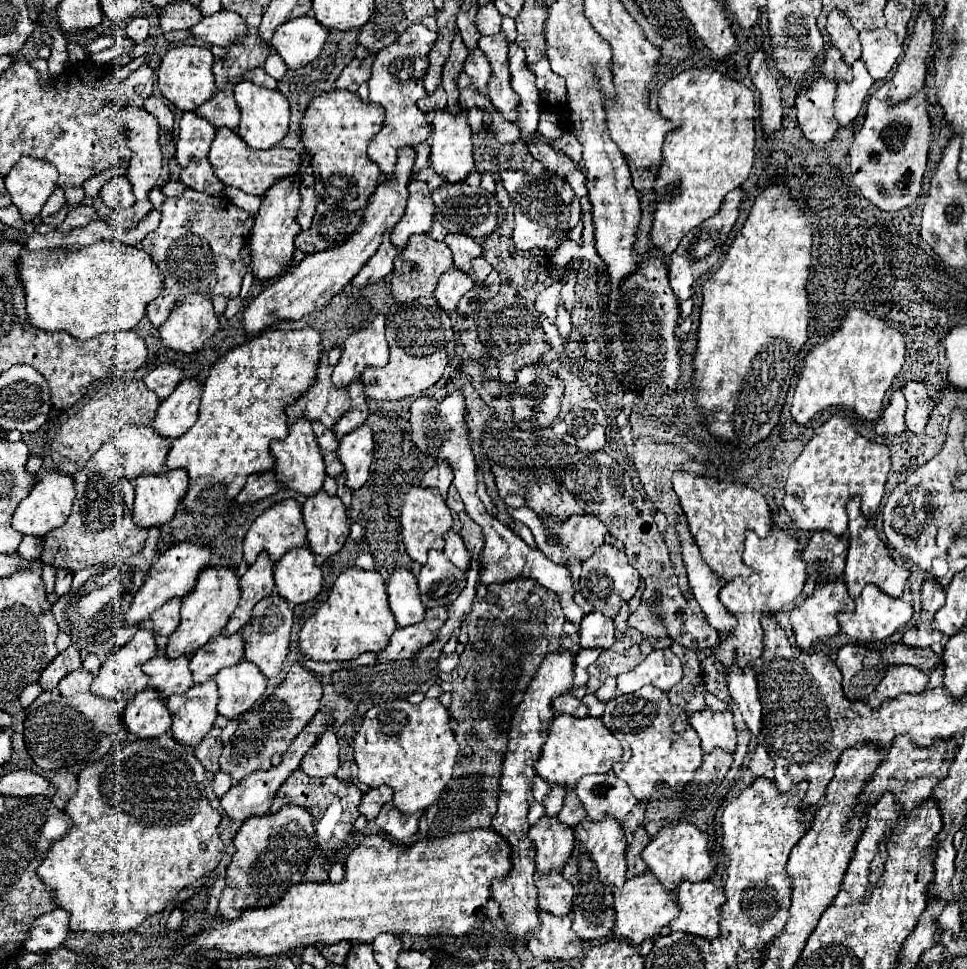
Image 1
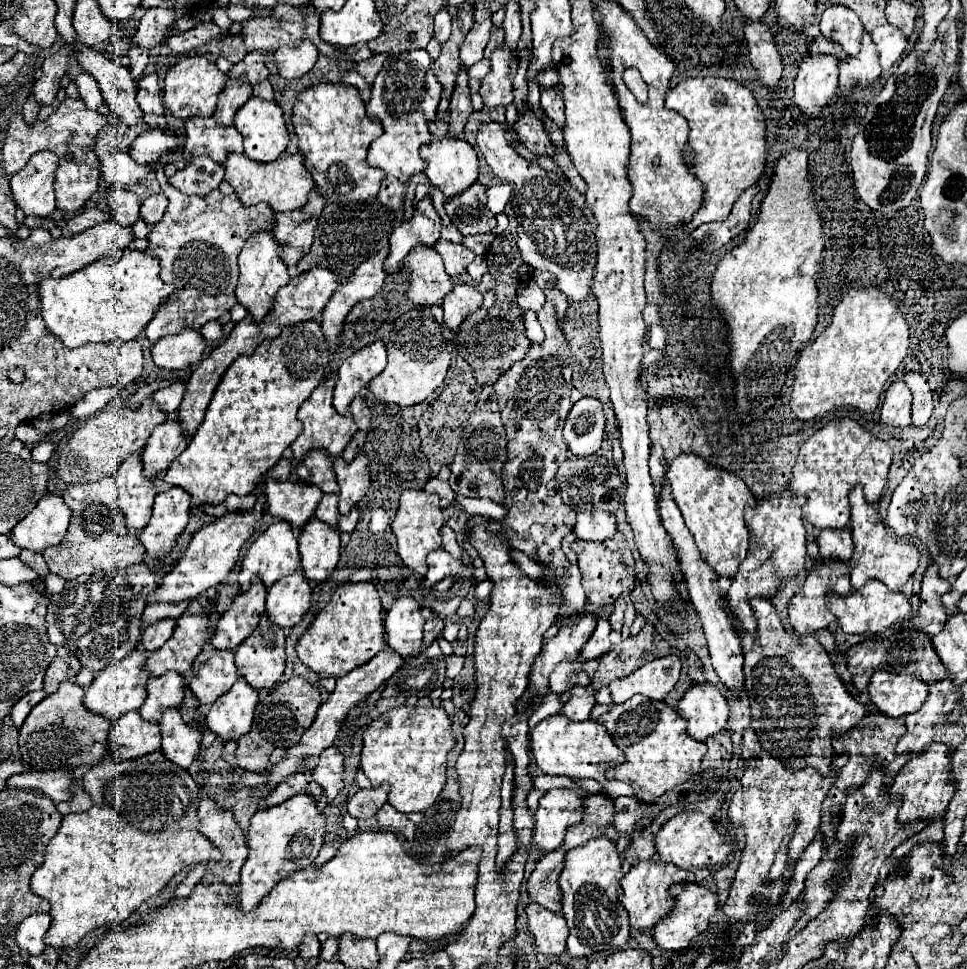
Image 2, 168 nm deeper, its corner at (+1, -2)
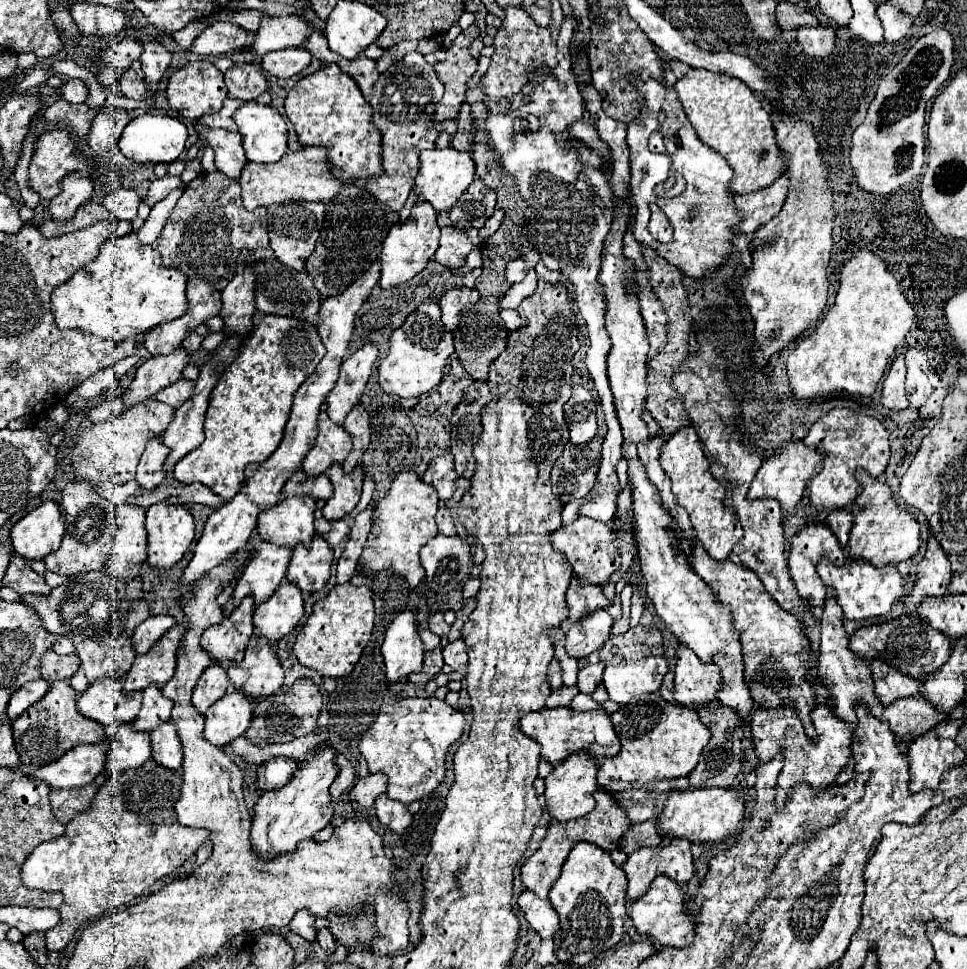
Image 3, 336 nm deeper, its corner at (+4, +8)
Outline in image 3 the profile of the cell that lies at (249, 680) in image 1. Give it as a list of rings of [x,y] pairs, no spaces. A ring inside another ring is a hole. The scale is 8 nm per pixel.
[[[229,689],[225,697],[209,707],[209,713],[205,715],[203,737],[213,745],[223,747],[231,739],[243,735],[251,725],[251,719],[253,707],[249,697],[237,693],[235,689]]]

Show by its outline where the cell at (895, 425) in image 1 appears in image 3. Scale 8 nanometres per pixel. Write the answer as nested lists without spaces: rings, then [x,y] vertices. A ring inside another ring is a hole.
[[[899,355],[885,381],[883,381],[883,393],[881,393],[881,405],[891,411],[901,411],[909,407],[909,401],[905,397],[905,357]]]

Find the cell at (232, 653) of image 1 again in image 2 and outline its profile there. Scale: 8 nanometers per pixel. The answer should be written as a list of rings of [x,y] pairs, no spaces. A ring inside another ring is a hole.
[[[204,647],[196,659],[192,677],[192,691],[202,705],[214,703],[220,695],[224,695],[234,681],[236,665],[234,665],[234,651],[218,651],[212,647]]]

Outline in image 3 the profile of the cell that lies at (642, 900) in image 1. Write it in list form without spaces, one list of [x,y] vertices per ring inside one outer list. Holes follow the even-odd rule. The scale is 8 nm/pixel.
[[[673,839],[671,843],[663,843],[659,847],[643,847],[637,849],[629,855],[629,859],[623,863],[623,871],[627,875],[627,891],[625,891],[625,899],[627,901],[635,901],[637,897],[645,895],[645,891],[649,891],[649,885],[655,877],[659,875],[667,875],[671,879],[675,879],[677,883],[687,883],[693,877],[693,859],[691,859],[691,843],[689,841],[679,841]]]

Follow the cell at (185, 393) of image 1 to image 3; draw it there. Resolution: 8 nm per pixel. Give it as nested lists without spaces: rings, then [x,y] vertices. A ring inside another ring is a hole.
[[[153,437],[141,455],[137,465],[137,483],[145,489],[157,487],[165,479],[165,457],[169,455],[169,447],[161,441],[161,437]]]

